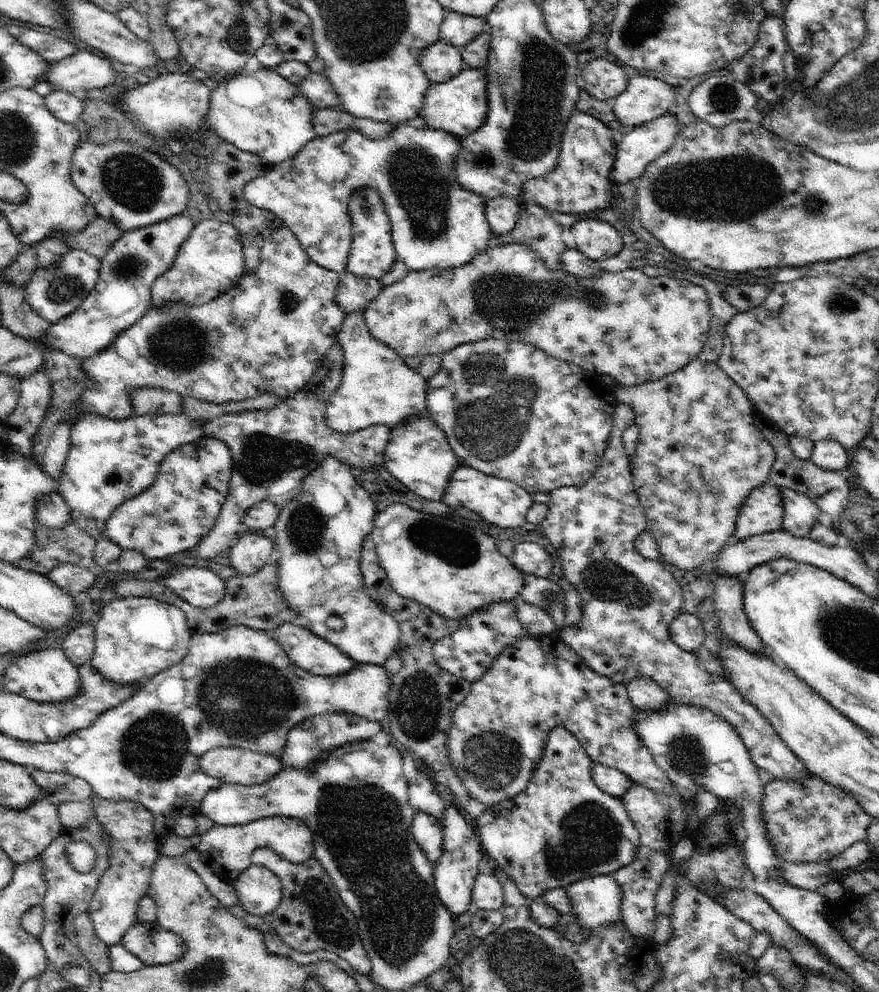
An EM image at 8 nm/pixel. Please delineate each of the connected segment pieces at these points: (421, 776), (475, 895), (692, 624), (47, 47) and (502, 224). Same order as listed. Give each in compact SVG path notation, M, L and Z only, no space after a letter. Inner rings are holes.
M417 769L416 775L407 781L408 802L417 811L426 812L426 814L430 814L430 816L434 816L436 820L442 822L446 806L434 789L434 784L428 775L420 769Z
M478 873L471 894L471 907L474 910L501 910L503 902L503 886L493 874Z
M680 613L670 624L670 640L686 652L696 652L705 641L706 627L693 614Z
M26 30L18 38L18 42L26 44L30 50L40 54L45 62L55 63L74 56L79 49L70 42L56 37L55 34Z
M496 196L486 201L486 220L495 236L508 234L516 226L520 203L520 198L508 196Z

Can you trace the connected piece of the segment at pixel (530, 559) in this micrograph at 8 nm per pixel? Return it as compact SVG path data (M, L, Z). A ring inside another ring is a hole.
M522 542L514 546L509 561L523 574L547 577L552 570L550 554L539 544Z

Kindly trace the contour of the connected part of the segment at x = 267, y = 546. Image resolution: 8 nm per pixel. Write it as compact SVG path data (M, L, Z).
M254 529L239 533L236 543L229 552L229 563L238 575L252 576L267 564L275 541L264 534L256 534Z

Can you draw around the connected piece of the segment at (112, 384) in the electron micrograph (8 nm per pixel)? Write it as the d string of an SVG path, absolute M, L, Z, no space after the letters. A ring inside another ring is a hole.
M283 224L264 240L260 253L260 266L258 266L254 272L244 274L234 288L230 288L230 290L222 294L222 296L218 296L218 298L215 298L212 302L207 302L202 306L186 306L186 304L180 304L180 302L168 302L168 304L164 304L164 306L160 306L160 308L150 307L148 308L148 312L146 312L138 322L135 322L130 328L118 334L118 338L116 338L104 352L100 352L100 354L96 354L96 356L92 356L92 358L83 360L82 370L84 370L84 374L86 374L90 380L94 380L94 386L92 386L92 388L86 388L86 390L82 392L82 402L80 402L80 414L78 414L78 417L86 416L86 414L90 414L90 412L92 412L92 414L98 414L98 416L102 416L102 418L110 418L110 420L126 420L126 418L130 418L130 416L135 416L134 412L132 412L130 396L132 396L132 392L138 390L138 388L156 388L174 391L180 396L192 396L192 398L196 398L196 400L212 402L212 404L242 402L242 400L256 398L265 392L276 394L283 399L293 397L309 383L310 379L313 379L316 370L320 368L320 360L322 360L328 350L337 343L337 336L345 319L342 308L336 304L336 292L338 292L338 284L340 284L342 276L344 276L344 273L326 270L326 268L320 266L320 264L316 264L314 260L310 260L310 256L304 252L298 242L298 238L294 236L294 232ZM246 282L250 282L250 286L256 284L256 286L262 288L262 310L260 310L260 314L258 314L254 320L250 320L249 318L244 320L244 322L238 322L238 320L242 319L234 316L231 309L231 301L234 296L242 293L238 292L238 290L246 288Z

